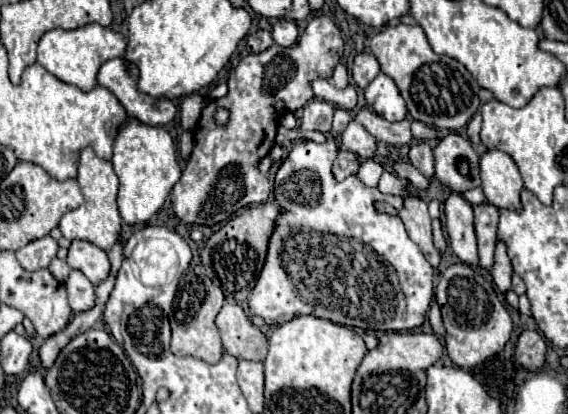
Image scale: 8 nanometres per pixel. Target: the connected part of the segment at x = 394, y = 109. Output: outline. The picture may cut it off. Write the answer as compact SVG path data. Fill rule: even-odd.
M379 73L369 83L369 87L365 89L365 101L371 107L371 111L375 111L377 115L381 115L383 119L387 119L391 123L403 121L407 117L405 101L401 99L393 79L389 79L387 75Z

